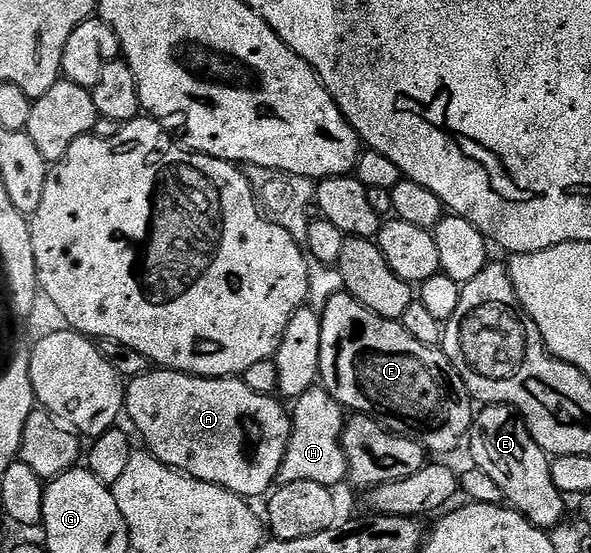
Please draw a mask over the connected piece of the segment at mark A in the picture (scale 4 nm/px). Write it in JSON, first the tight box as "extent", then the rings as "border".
{"extent":[124,367,292,498],"border":[[[163,367],[155,371],[131,378],[124,394],[126,417],[136,424],[137,431],[144,436],[144,441],[148,444],[145,445],[147,452],[157,457],[163,465],[179,469],[181,473],[187,473],[199,481],[221,485],[222,488],[237,493],[239,497],[263,498],[277,484],[276,475],[292,434],[289,410],[283,409],[275,396],[250,391],[243,379],[194,377],[191,373],[178,373],[174,369]]]}

